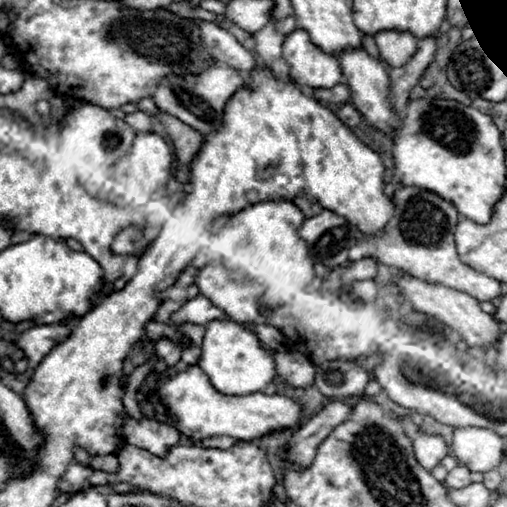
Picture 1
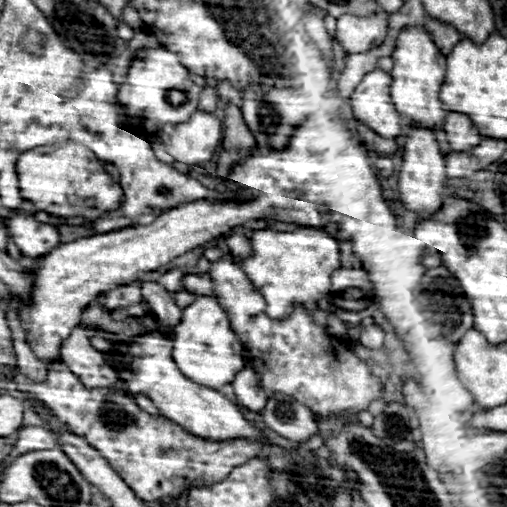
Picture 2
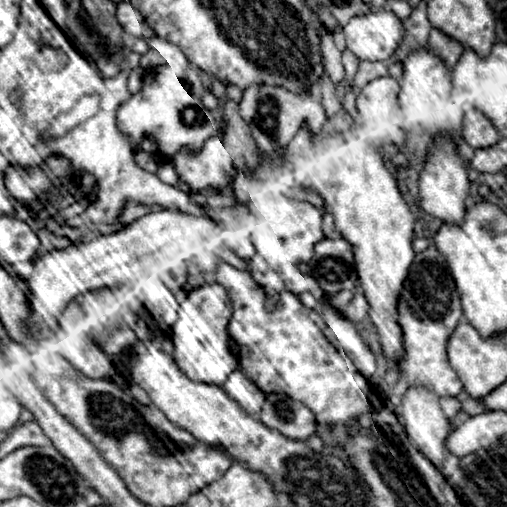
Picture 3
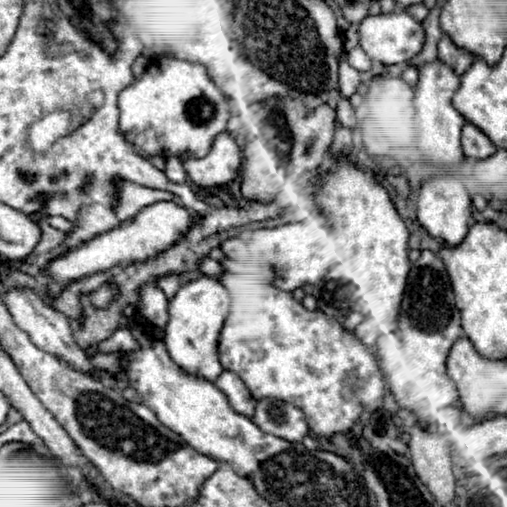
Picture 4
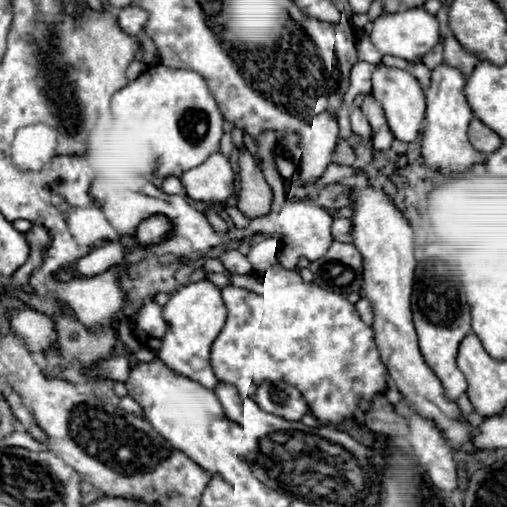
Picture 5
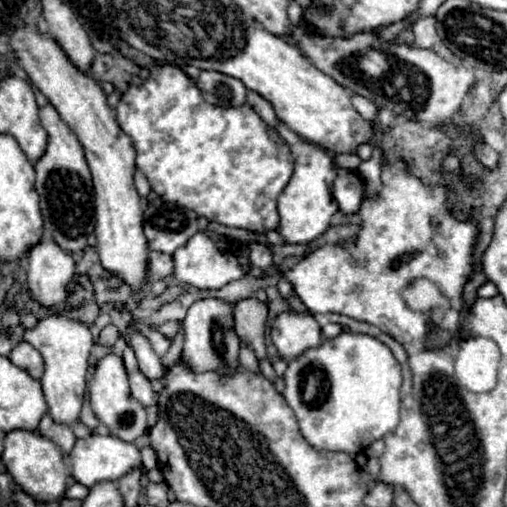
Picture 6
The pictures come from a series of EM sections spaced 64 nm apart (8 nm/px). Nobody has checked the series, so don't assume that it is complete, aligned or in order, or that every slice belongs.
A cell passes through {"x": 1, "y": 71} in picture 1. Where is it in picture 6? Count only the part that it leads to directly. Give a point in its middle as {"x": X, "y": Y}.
{"x": 378, "y": 496}

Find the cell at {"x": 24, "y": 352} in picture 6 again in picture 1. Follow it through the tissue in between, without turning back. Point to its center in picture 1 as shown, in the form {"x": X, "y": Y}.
{"x": 397, "y": 49}

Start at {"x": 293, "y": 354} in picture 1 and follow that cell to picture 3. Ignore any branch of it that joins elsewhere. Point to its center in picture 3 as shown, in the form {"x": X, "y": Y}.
{"x": 238, "y": 386}

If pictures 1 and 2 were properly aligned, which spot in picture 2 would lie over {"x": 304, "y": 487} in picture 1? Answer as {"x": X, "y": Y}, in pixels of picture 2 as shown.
{"x": 204, "y": 491}

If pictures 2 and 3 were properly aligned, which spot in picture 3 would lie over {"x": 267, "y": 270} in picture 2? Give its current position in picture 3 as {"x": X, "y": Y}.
{"x": 263, "y": 266}

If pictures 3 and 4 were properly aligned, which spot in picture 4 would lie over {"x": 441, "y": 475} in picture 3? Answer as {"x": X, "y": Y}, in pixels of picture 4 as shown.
{"x": 445, "y": 501}

